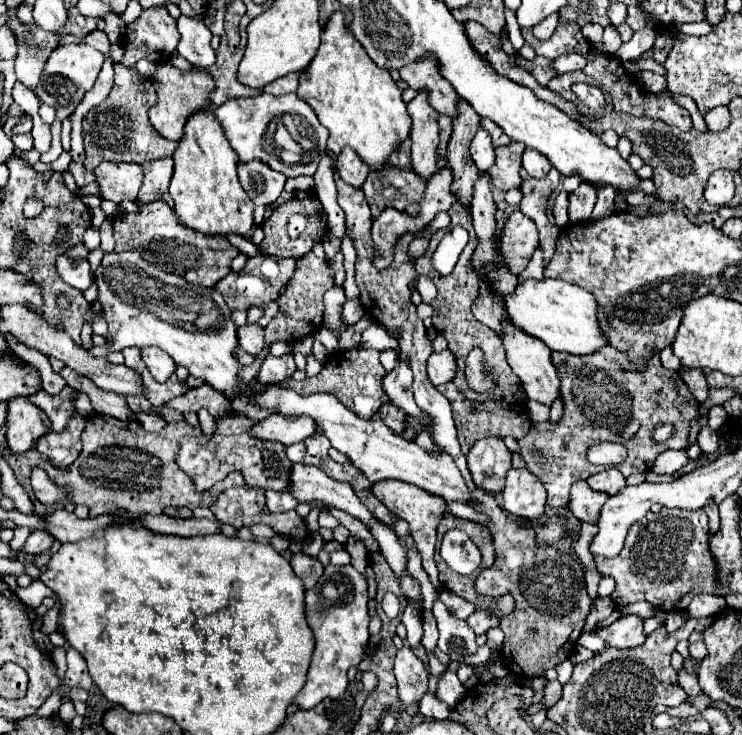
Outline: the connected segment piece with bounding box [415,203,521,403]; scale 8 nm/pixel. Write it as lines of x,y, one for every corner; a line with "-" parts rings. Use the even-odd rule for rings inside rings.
455,203
447,213
449,213
449,217
451,217
451,225
449,225
447,229
441,229
441,231
437,231
437,233
433,235
427,253
415,261
415,269
417,269
417,273
427,275
427,277
435,283
435,287
437,287
437,297
435,297
435,301
431,303
431,307
433,307
433,325
435,325
435,329
449,341
449,351
455,355
455,361
457,361
457,375
455,375
453,383
457,385
457,389
459,389
467,399
483,401
487,395
477,395
477,393
475,393
473,389
469,389
469,385
467,385
467,379
465,379
465,359
467,359
469,351
473,351
475,347
479,347
481,351
495,351
495,371
499,373
499,383
497,383
497,389
495,389
495,397
501,397
501,399
505,399
507,403
517,403
517,401
513,401
511,393
513,393
513,391
517,393
517,391
521,389
521,383
519,383
519,377
511,371
511,367
509,367
509,363
507,363
507,359
505,359
505,349
503,349
501,337
495,335
495,333
493,333
491,329
487,329
485,325
481,325
481,323
471,315
471,311
469,311
469,305
473,305
473,301
475,301
477,295
479,295
479,291
477,291
477,275
475,275
473,269
471,269
471,255
473,255
475,243
477,243
477,235
475,235
475,231
473,231
473,223
471,223
471,219
469,219
471,213
469,213
467,209
463,209
463,205
459,205
459,203
-
453,225
461,225
461,227
465,227
465,229
469,231
469,242
467,247
465,247
465,251
461,253
461,257
459,257
459,261
457,261
453,273
449,273
449,275
443,277
443,275
439,275
437,271
433,271
431,255
433,255
435,247
439,245
441,237
443,237

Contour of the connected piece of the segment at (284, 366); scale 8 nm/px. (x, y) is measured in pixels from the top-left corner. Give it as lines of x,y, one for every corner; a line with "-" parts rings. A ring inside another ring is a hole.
267,355
263,365
261,365
261,371
259,371
259,383
281,383
285,379
289,379
293,373
295,373
295,361
293,361
293,355
283,355
283,357
273,357
273,355

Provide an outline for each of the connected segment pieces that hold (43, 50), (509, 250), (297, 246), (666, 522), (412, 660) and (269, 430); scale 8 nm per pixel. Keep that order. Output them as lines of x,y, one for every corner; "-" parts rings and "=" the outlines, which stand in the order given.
15,15
7,19
7,23
17,37
17,57
15,57
15,73
17,79
25,87
37,87
45,61
51,51
61,45
57,33
49,33
39,29
37,25
25,25
=
513,211
501,231
501,247
505,255
507,269
511,273
521,273
527,267
533,251
537,249
537,227
521,211
=
283,193
273,207
267,209
265,221
263,221
263,231
265,239
259,243
259,253
263,255
277,255
277,257
293,257
299,259
305,253
311,251
313,247
313,237
307,233
301,233
297,239
287,237
287,215
291,215
293,199
297,199
291,193
=
661,509
657,515
649,511
643,519
633,523
629,527
621,555
617,555
615,559
603,559
603,557
593,555
595,565
601,571
601,575
611,575
617,583
615,591
611,593
613,603
627,605
627,603
635,603
635,601
649,601
659,611
683,611
683,609
687,609
693,595
697,595
697,593
713,593
715,595
719,585
715,583
715,571
711,571
711,563
715,563
715,561
711,559
711,553
709,553
707,529
709,529
709,525
707,525
707,515
703,509
697,509
697,511
=
403,647
397,651
395,667
393,667
397,687
399,687
399,699
403,705
419,703
421,697
427,691
427,669
425,663
413,653
411,647
=
269,415
267,419
253,425
251,435
267,441
279,441
283,445
293,445
305,441
307,437
317,435
319,429
315,421
307,415
301,417
285,417
285,415

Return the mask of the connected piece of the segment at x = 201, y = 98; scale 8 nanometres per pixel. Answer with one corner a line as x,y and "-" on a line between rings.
169,61
161,63
155,73
151,75
151,79
155,81
155,91
157,91
157,103
149,109
151,111
151,125
167,139
171,141
179,141
183,137
183,129
185,129
185,121
189,119
189,115
197,109
209,107
209,93
213,91
213,79
209,73
205,71
179,71
175,69

